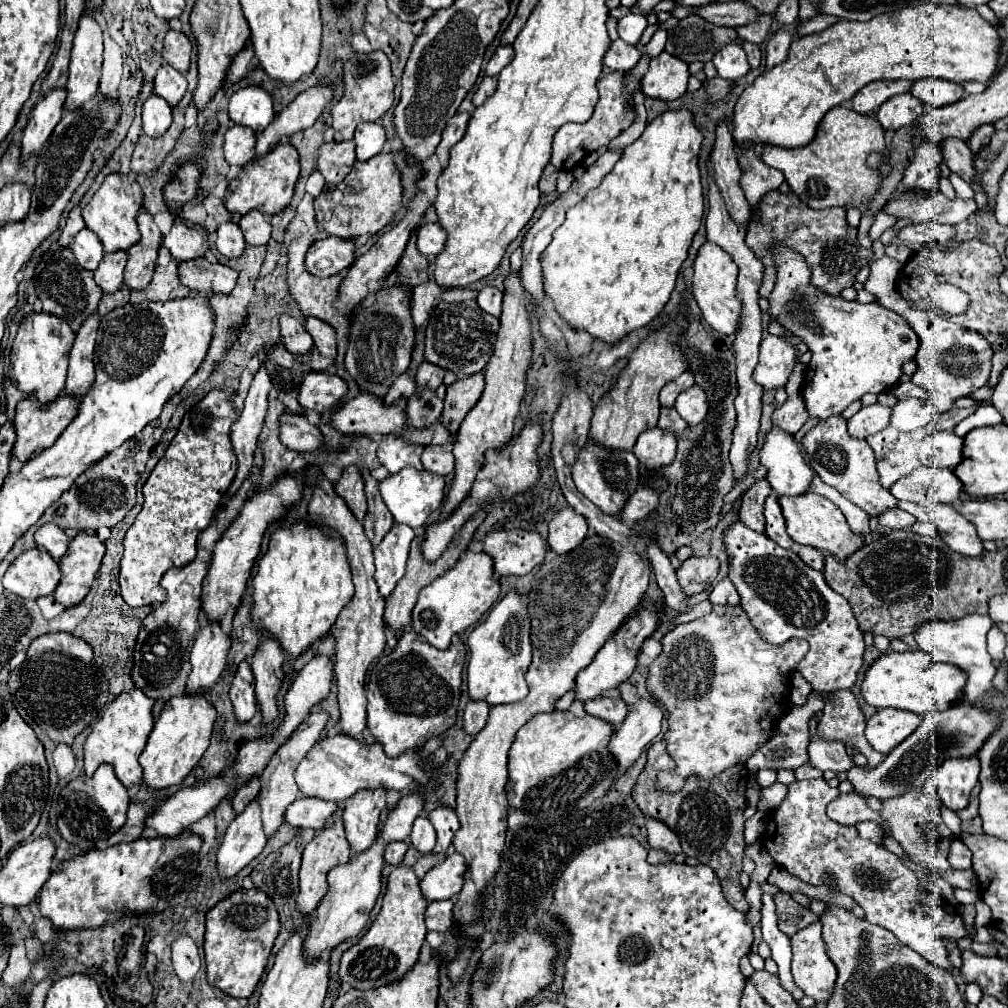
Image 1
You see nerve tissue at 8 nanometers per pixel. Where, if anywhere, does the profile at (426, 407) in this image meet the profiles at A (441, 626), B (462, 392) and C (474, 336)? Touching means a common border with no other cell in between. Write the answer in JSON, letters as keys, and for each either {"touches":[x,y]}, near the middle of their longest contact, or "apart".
{"A":"apart","B":{"touches":[442,409]},"C":"apart"}

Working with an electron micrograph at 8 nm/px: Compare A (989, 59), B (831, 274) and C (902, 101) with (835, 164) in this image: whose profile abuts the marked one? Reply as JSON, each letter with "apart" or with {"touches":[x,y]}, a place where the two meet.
{"A":{"touches":[813,137]},"B":{"touches":[815,208]},"C":{"touches":[879,122]}}

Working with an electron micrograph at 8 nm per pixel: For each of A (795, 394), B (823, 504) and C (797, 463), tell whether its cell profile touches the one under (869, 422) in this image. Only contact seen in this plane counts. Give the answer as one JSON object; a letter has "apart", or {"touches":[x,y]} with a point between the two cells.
{"A":"apart","B":"apart","C":"apart"}

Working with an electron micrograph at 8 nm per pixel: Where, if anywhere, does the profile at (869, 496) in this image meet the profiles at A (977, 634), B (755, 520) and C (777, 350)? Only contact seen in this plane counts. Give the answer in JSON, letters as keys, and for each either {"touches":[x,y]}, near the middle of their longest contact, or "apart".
{"A":"apart","B":"apart","C":"apart"}

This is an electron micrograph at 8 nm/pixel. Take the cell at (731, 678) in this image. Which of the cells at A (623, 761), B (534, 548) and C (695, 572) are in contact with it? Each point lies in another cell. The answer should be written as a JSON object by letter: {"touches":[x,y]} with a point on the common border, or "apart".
{"A":{"touches":[658,705]},"B":"apart","C":"apart"}

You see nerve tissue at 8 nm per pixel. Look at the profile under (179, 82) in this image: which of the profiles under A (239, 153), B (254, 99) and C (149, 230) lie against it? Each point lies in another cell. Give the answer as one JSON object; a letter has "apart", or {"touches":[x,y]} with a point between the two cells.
{"A":"apart","B":"apart","C":"apart"}

